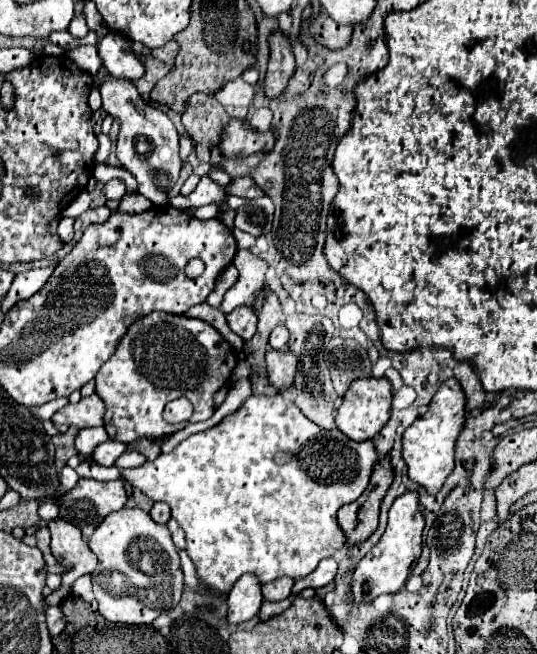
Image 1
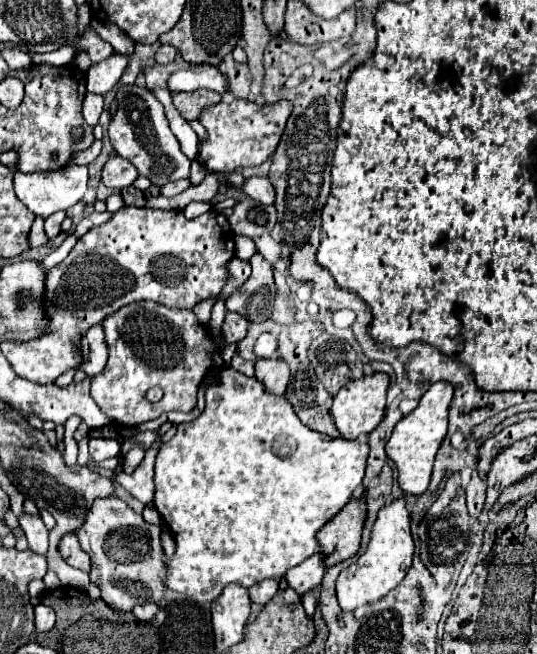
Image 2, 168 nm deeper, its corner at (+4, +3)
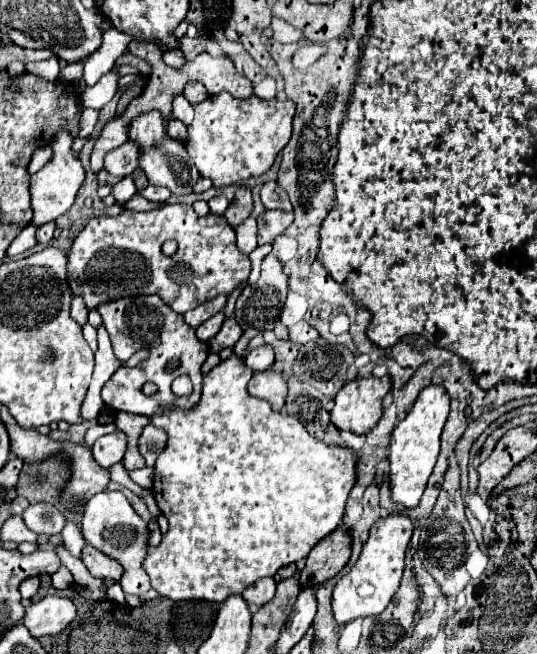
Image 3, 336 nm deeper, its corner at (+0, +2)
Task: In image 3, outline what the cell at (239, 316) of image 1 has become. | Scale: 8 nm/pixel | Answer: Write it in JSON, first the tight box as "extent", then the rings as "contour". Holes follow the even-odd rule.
{"extent":[209,316,243,354],"contour":[[[231,316],[231,318],[227,318],[225,324],[221,326],[219,334],[209,342],[209,350],[217,354],[217,352],[221,352],[223,348],[233,348],[233,346],[237,344],[237,340],[241,338],[241,334],[243,334],[241,326],[239,326],[237,320]]]}

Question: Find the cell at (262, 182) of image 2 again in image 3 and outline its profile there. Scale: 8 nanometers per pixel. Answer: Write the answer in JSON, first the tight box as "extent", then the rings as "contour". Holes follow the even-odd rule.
{"extent":[261,182,293,212],"contour":[[[265,182],[261,186],[261,202],[269,210],[287,210],[287,212],[293,210],[291,202],[289,202],[289,198],[285,194],[285,190],[281,190],[277,186],[277,182]]]}

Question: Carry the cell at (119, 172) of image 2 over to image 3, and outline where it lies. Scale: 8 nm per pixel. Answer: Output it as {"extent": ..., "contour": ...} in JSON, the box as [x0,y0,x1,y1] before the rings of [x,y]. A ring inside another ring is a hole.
{"extent":[105,142,139,178],"contour":[[[125,142],[123,146],[111,150],[105,156],[105,170],[117,178],[125,178],[137,168],[137,156],[139,156],[137,144]]]}

